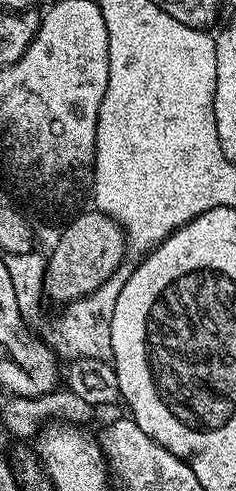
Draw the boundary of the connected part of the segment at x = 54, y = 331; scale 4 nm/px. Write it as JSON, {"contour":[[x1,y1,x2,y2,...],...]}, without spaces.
{"contour":[[125,259,111,273,110,279,94,292,67,303,63,307,64,312,44,335,44,341,55,351,59,359,68,362,74,359,102,359,104,361,111,359,113,341,110,325,113,324,114,307,118,304,119,293,125,288,127,280,130,280,130,276,133,275,136,268,137,263,133,259]]}

